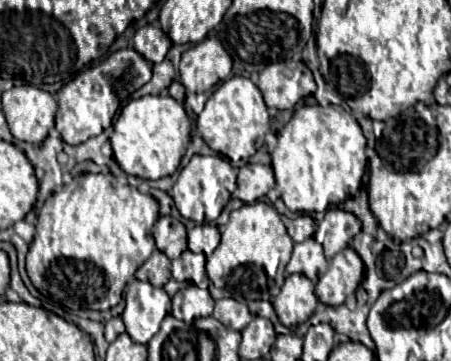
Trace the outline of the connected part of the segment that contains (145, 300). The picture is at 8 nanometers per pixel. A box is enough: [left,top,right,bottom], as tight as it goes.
[123,280,171,344]

